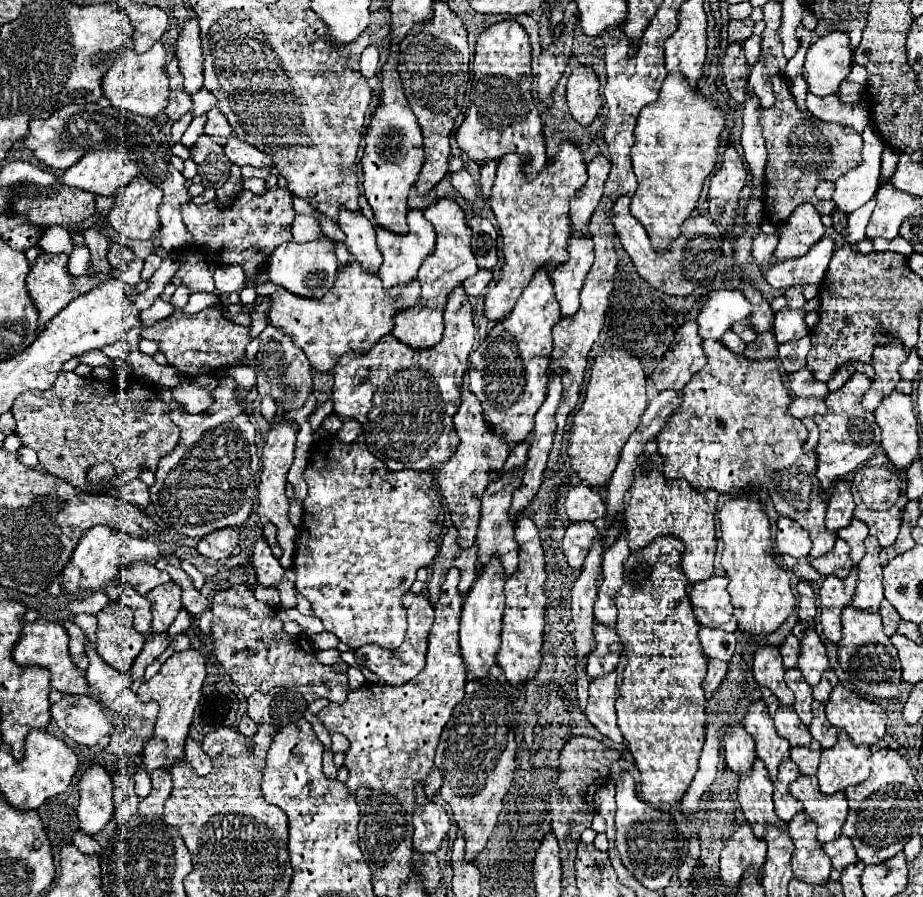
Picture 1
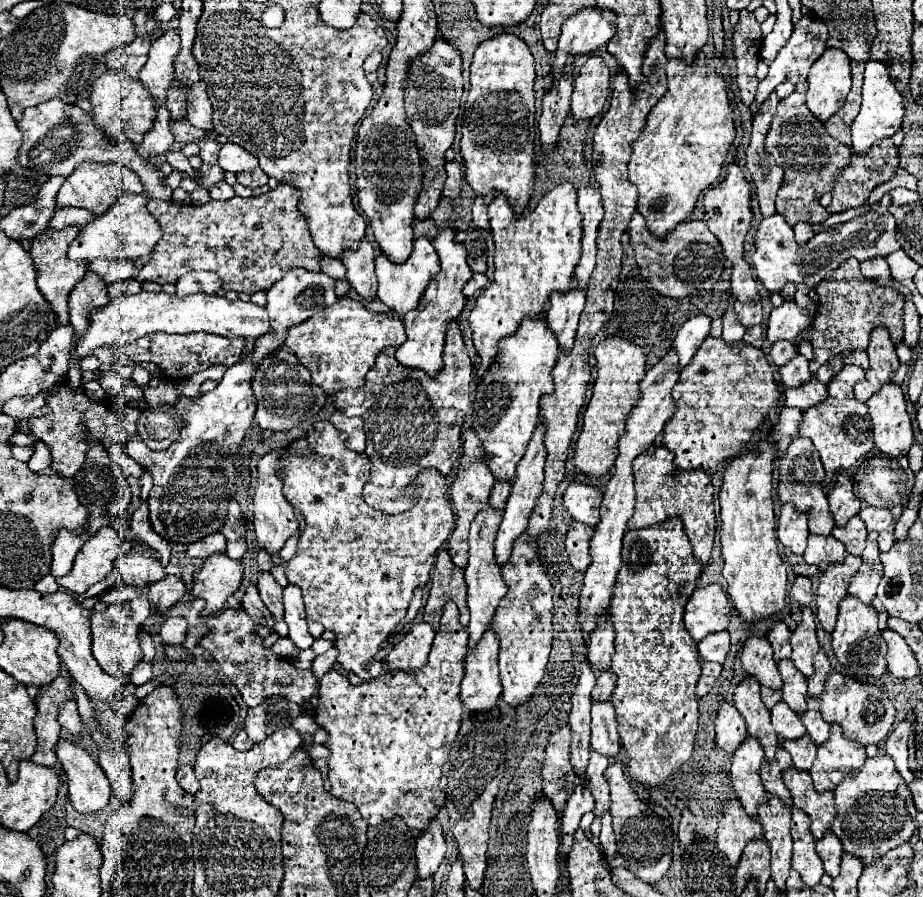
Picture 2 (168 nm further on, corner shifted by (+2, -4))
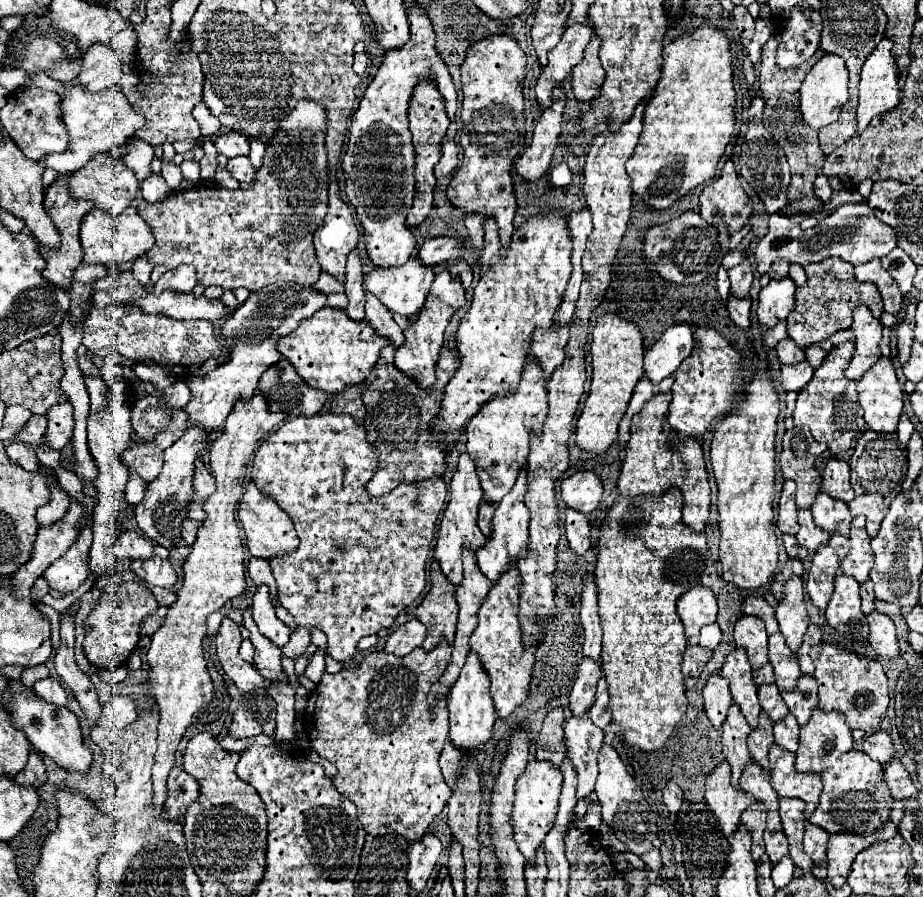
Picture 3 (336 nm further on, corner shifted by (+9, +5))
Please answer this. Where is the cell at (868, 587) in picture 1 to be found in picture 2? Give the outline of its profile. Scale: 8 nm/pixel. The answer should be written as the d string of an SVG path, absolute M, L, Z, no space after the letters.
M868 532L866 550L862 554L862 566L856 572L856 576L850 580L850 586L848 586L848 594L858 598L864 604L872 604L876 596L876 588L882 578L882 562L878 558L880 552L878 552L876 538L878 538L876 532Z

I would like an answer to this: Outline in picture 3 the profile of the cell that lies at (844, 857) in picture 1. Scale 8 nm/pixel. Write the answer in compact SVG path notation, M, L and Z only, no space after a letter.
M807 823L803 847L805 847L805 853L819 867L827 867L827 853L825 853L827 851L827 841L829 841L829 833L825 829Z

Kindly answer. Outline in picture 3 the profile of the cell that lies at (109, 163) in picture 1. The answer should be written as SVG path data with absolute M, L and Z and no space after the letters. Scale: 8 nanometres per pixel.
M99 153L89 161L89 165L81 167L73 175L69 175L69 193L73 197L91 199L95 207L107 211L111 217L119 217L139 195L139 181L125 167L125 163L117 163L109 153Z

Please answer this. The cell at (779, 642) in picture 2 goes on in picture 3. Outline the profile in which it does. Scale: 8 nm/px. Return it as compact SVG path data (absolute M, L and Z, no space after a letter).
M749 595L743 601L743 613L745 615L757 615L757 617L761 617L767 623L767 633L769 635L773 635L775 631L779 631L779 625L777 625L777 619L775 619L775 609L769 607L763 597Z

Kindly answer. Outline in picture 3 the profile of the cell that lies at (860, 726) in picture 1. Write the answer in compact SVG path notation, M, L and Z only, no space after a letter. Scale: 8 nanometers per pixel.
M819 643L809 651L815 673L813 677L819 683L819 709L821 711L839 711L845 715L849 729L873 731L879 721L885 717L889 705L887 677L879 661L857 655L837 643Z

